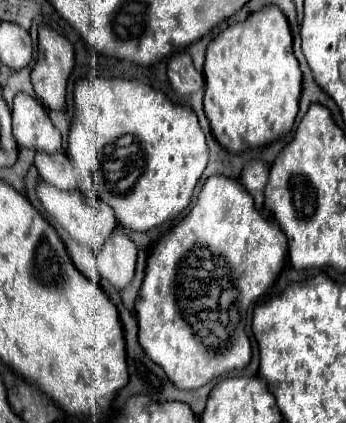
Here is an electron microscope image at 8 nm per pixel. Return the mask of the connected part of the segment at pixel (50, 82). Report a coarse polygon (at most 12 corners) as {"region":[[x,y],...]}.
{"region":[[39,26],[31,84],[51,110],[65,106],[73,46]]}

